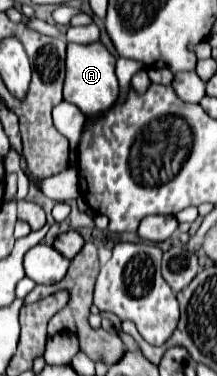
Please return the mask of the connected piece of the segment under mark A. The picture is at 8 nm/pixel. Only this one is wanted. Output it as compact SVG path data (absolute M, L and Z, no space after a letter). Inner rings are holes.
M98 41L96 43L88 43L88 45L68 43L68 55L66 55L65 59L66 81L64 81L64 99L68 103L74 103L84 115L94 115L98 111L104 111L104 109L98 109L98 107L110 107L112 101L120 95L120 91L118 91L118 79L114 75L114 65L116 65L116 59Z

